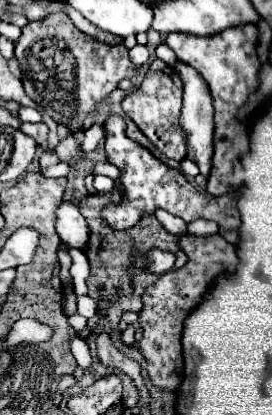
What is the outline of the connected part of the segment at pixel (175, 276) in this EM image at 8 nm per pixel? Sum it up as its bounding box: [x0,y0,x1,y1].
[139,235,239,391]

